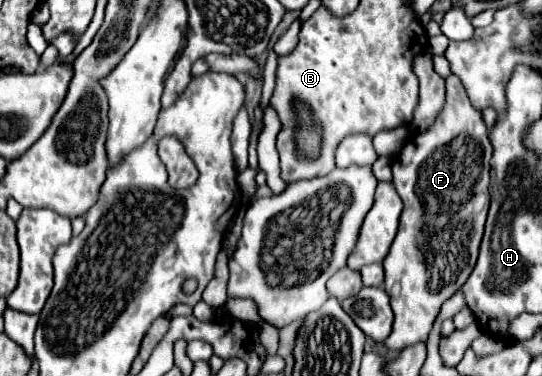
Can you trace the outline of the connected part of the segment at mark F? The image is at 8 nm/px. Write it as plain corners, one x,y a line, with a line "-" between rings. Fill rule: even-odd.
449,75
447,101
435,125
405,143
393,161
393,185
405,207
397,237
383,259
385,291
395,313
393,331
383,341
387,349
427,343
441,305
471,275
489,209
491,153
481,111
471,105
459,77

